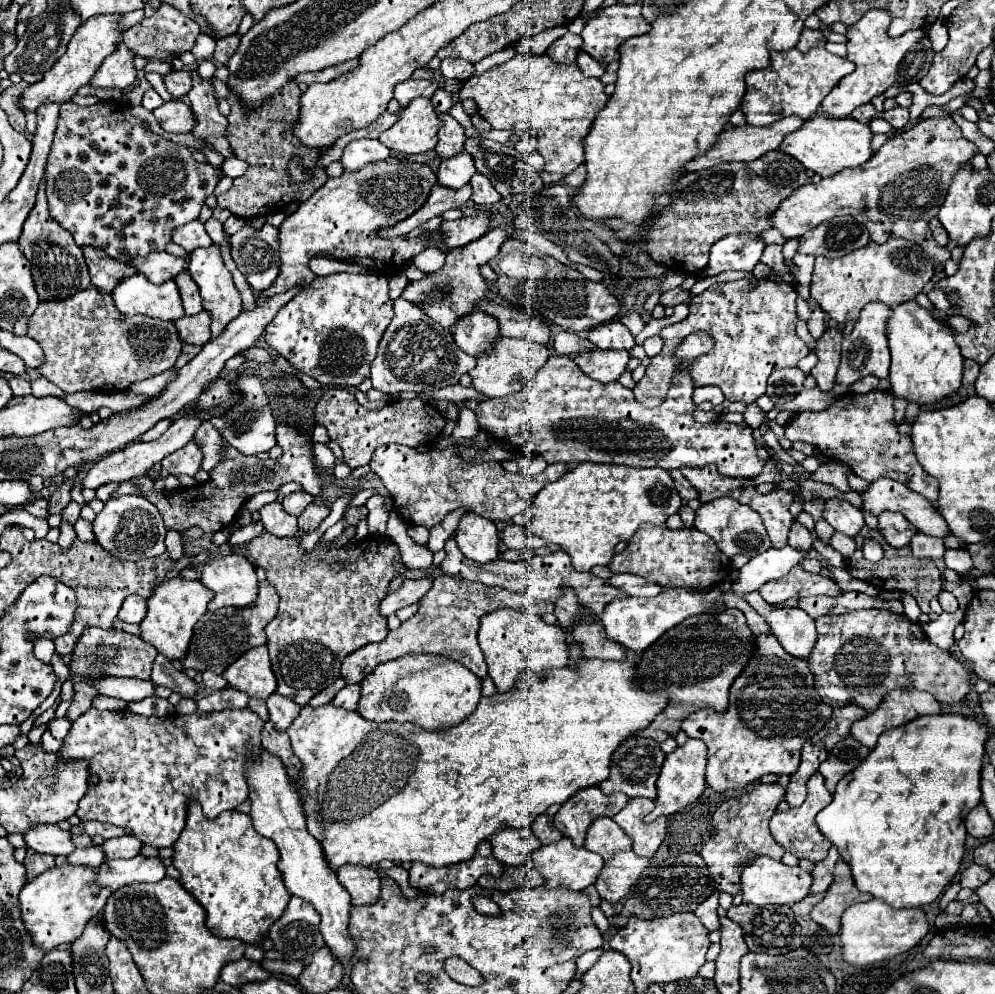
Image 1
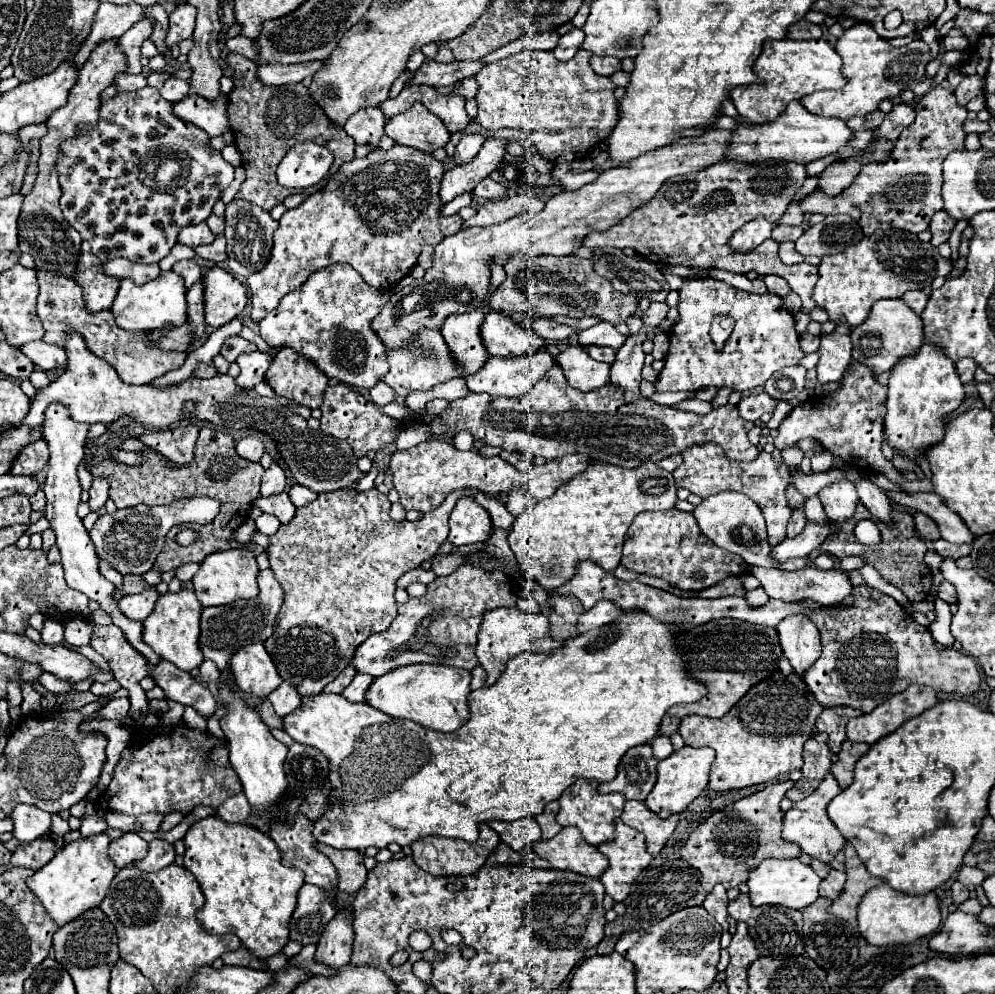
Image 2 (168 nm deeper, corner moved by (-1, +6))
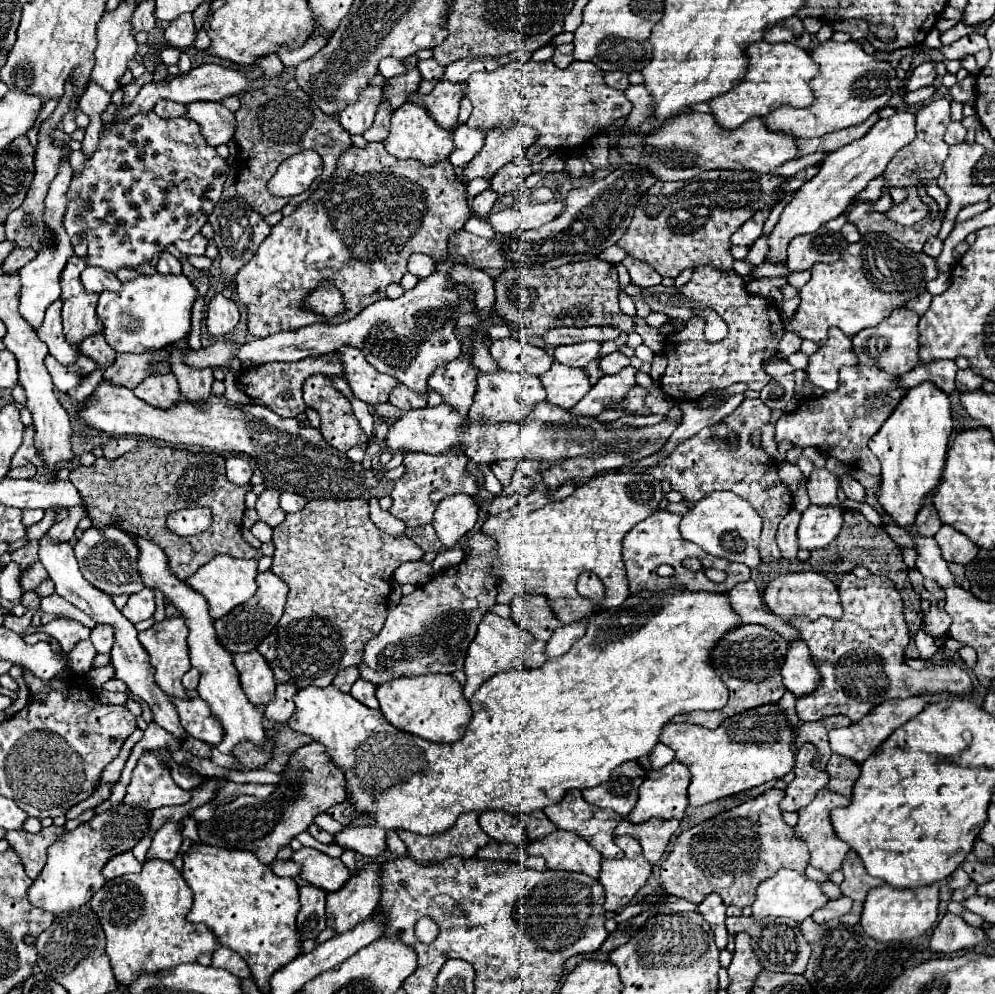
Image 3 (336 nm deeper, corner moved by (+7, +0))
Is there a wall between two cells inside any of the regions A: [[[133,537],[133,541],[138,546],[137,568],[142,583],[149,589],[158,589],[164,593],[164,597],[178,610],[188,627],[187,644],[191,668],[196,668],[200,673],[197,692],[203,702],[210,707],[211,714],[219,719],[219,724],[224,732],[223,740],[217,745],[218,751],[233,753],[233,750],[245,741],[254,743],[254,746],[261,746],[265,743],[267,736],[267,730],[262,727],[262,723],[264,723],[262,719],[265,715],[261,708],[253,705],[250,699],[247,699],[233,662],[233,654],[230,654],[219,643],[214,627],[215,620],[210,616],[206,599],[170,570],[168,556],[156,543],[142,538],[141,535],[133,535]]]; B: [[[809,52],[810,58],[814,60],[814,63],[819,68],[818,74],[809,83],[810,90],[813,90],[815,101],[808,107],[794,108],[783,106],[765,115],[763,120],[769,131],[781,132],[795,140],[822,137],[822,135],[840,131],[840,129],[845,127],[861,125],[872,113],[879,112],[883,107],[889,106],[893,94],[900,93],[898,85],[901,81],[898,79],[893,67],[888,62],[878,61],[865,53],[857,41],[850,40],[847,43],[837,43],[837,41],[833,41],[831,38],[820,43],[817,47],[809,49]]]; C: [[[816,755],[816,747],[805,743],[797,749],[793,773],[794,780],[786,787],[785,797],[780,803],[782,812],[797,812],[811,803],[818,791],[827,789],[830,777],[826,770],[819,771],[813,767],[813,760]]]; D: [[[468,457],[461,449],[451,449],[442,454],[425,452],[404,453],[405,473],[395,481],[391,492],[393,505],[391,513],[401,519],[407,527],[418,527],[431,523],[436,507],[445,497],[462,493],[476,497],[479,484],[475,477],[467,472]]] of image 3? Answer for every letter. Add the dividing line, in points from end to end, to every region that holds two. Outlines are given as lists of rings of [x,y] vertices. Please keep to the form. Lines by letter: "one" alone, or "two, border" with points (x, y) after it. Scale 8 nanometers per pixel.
A: one
B: one
C: one
D: one

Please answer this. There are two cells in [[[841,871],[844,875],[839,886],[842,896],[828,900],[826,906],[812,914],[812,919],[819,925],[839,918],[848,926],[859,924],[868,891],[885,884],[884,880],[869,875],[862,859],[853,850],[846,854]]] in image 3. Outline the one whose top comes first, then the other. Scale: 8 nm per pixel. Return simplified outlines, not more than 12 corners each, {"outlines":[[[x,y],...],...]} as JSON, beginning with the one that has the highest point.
{"outlines":[[[853,850],[841,871],[841,895],[853,901],[845,925],[859,924],[868,891],[885,884]],[[846,896],[828,900],[826,906],[812,914],[823,925],[848,914],[853,901]]]}

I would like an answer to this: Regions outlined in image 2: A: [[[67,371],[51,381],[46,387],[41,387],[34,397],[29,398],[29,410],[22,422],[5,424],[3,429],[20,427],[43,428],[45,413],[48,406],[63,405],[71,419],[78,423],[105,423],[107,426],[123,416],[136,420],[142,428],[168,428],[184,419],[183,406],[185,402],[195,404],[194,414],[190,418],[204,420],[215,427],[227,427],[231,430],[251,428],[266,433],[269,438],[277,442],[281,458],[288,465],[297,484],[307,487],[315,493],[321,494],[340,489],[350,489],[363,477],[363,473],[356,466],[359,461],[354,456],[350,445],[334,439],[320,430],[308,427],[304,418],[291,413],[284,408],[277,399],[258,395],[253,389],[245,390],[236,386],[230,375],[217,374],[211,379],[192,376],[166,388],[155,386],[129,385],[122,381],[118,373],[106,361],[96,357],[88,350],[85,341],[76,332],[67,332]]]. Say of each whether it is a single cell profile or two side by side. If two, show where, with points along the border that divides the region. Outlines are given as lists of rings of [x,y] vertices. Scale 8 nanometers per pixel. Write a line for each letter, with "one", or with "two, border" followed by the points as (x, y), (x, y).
A: one

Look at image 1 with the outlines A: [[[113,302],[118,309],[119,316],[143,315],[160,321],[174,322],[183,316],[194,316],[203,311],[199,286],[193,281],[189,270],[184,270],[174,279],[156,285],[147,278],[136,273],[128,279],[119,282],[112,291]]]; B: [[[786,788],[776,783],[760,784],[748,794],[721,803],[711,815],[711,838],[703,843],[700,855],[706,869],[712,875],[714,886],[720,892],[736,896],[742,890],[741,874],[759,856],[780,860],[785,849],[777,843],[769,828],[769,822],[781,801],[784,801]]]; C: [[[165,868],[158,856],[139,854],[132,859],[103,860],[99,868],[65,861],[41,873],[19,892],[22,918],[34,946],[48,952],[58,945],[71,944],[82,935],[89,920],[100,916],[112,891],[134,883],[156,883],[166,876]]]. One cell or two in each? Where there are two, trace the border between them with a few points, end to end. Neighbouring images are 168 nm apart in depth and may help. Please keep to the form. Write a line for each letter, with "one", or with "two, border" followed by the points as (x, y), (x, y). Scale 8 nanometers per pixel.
A: two, border (172, 279), (176, 284), (185, 315)
B: one
C: two, border (98, 868), (96, 879), (103, 886), (108, 886), (111, 891)

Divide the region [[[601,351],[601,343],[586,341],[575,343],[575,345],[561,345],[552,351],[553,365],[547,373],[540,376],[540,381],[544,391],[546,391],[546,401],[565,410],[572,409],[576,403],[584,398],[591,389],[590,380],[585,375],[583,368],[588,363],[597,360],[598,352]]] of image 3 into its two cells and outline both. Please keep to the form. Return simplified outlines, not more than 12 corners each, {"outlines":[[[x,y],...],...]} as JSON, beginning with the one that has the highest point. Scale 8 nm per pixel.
{"outlines":[[[586,341],[561,345],[552,351],[553,362],[586,368],[597,360],[601,343]],[[553,362],[546,401],[572,409],[591,389],[583,368]]]}

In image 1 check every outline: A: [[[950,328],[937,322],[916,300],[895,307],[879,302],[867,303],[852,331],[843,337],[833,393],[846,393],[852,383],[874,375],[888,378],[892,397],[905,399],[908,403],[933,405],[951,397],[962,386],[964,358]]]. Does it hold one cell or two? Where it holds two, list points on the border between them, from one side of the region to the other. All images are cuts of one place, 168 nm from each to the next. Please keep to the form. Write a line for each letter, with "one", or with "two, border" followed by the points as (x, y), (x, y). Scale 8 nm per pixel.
A: two, border (892, 307), (886, 327), (890, 354), (888, 377)

